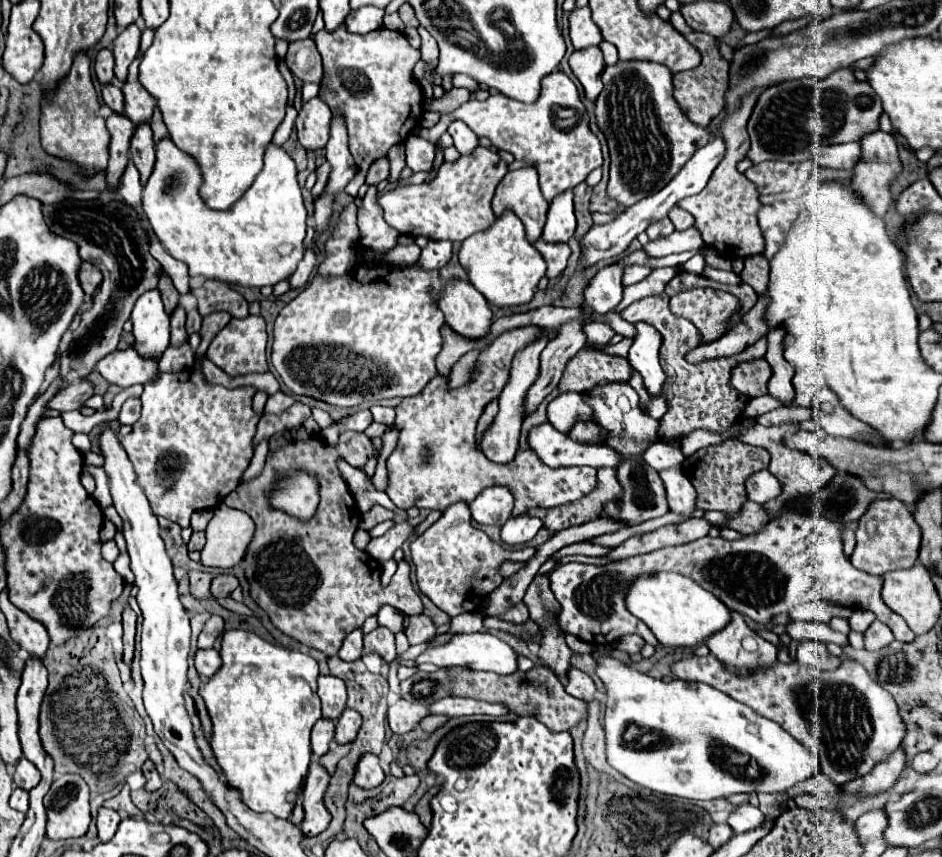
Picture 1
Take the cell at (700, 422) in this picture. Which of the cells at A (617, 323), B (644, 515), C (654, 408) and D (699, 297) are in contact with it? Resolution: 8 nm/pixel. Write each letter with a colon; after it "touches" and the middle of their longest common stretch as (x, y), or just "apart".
A: touches (626, 320)
B: touches (658, 430)
C: touches (668, 407)
D: touches (701, 287)

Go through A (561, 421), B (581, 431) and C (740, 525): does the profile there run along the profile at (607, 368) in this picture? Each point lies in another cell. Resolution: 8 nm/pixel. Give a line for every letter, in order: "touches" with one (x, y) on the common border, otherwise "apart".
A: touches (571, 391)
B: apart
C: apart

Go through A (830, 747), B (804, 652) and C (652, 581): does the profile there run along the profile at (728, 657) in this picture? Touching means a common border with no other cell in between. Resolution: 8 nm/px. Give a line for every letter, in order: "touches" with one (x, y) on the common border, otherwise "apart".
A: touches (737, 672)
B: apart
C: touches (720, 629)

